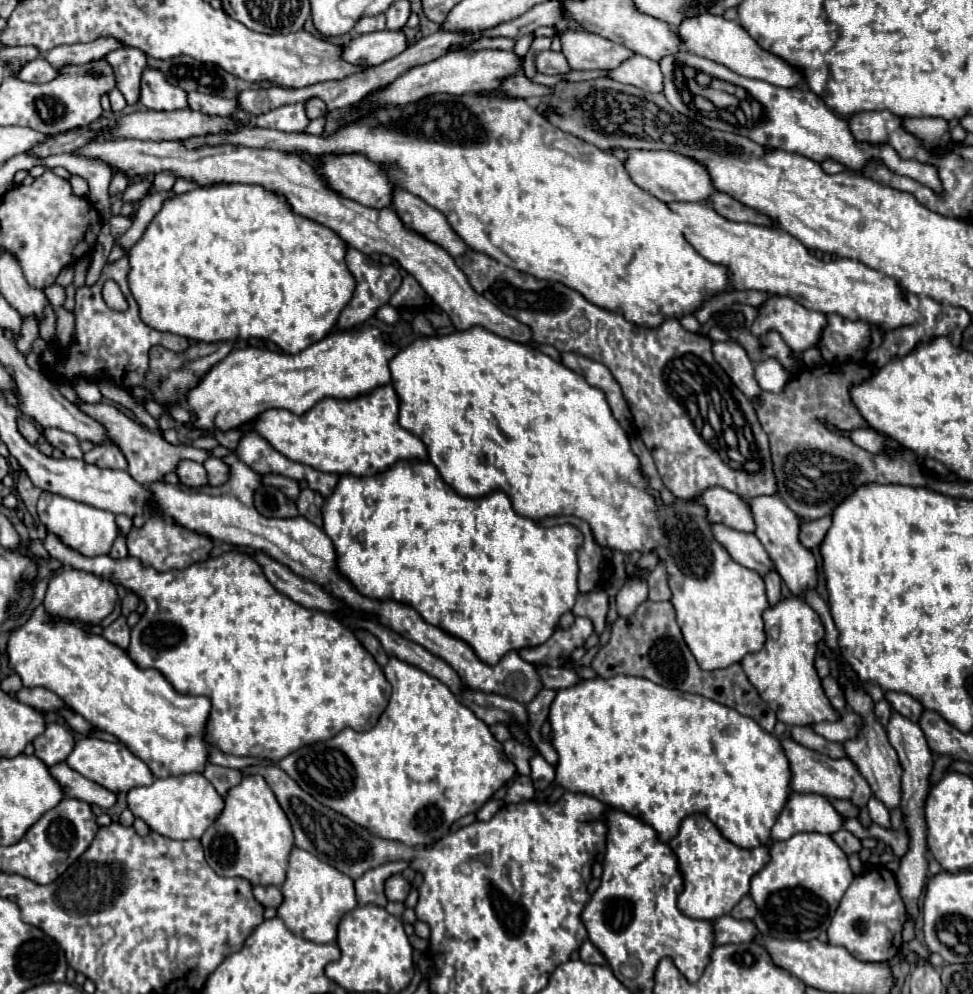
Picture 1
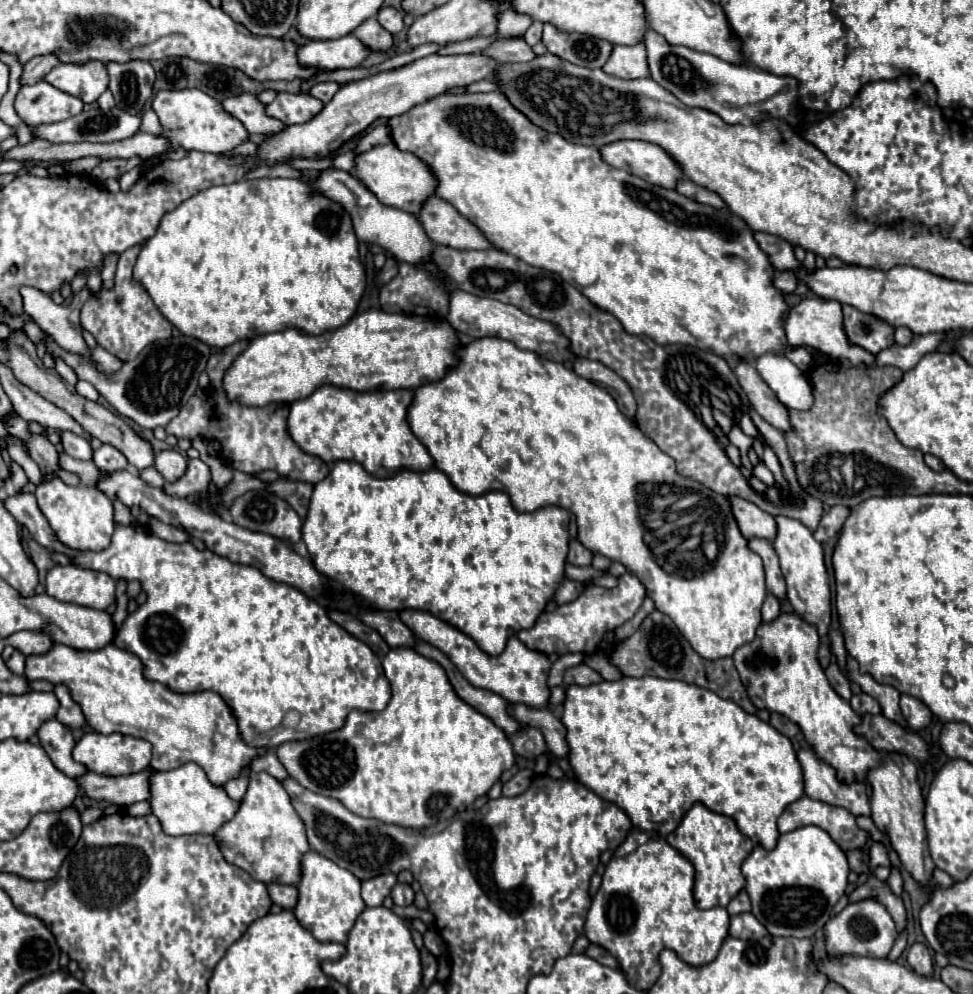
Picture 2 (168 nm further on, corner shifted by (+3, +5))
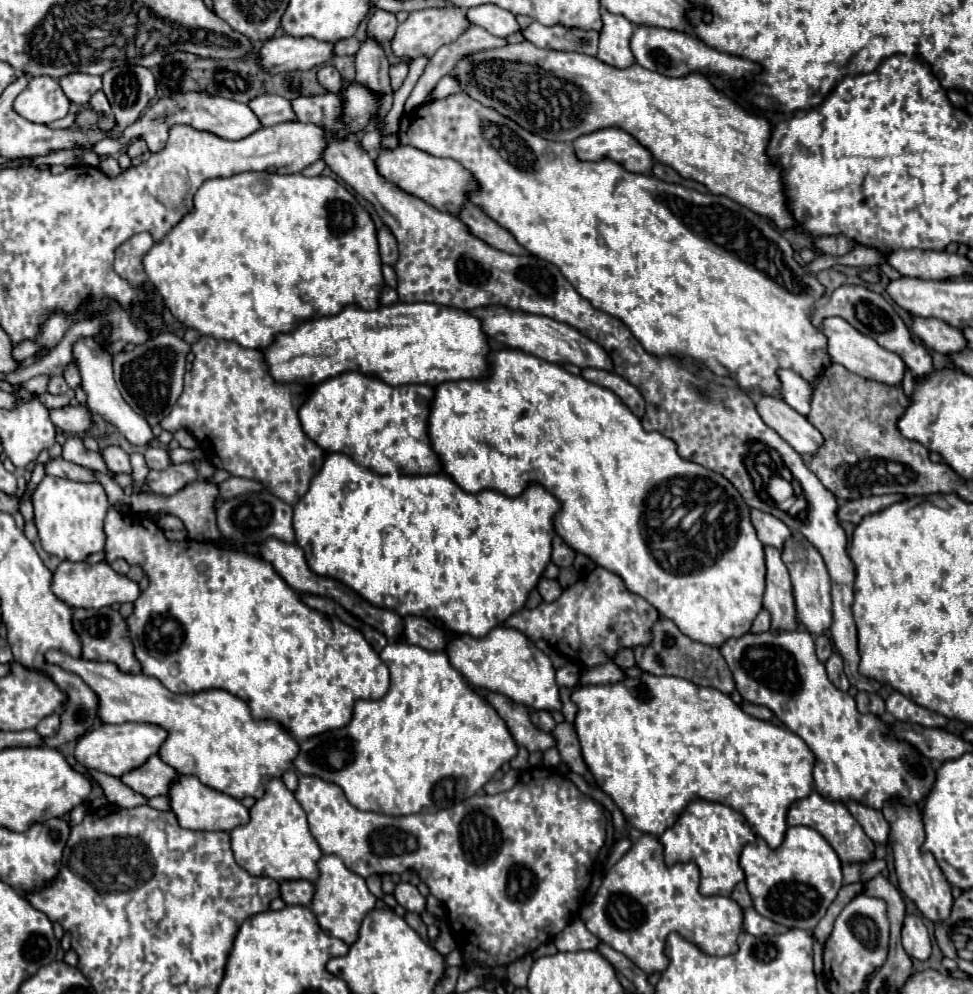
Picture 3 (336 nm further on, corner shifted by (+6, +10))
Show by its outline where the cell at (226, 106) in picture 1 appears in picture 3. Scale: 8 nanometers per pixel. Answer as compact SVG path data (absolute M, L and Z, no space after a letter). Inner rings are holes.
M260 95L260 97L254 97L248 103L248 107L256 113L256 117L260 119L260 123L264 127L296 119L296 115L294 115L294 111L290 107L290 101L280 97L280 95Z

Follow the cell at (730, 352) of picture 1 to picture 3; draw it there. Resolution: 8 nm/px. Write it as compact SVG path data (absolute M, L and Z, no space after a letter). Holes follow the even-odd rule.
M760 395L756 399L756 411L764 423L788 441L800 455L812 455L822 445L822 435L808 423L808 419L796 413L780 397Z

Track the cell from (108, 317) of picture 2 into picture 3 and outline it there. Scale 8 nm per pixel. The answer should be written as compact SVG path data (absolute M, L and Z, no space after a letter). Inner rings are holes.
M138 233L116 249L114 271L124 277L134 289L142 289L146 283L146 275L140 261L144 257L144 251L148 251L152 245L154 239L150 233Z

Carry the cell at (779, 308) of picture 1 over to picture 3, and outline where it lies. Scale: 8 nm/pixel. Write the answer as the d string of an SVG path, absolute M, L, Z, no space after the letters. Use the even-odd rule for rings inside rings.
M826 317L826 319L822 321L822 333L824 333L826 339L828 339L826 351L828 351L832 363L840 363L840 365L844 365L848 371L852 371L852 373L856 373L856 375L862 375L862 377L866 377L866 379L882 381L882 383L886 383L886 385L900 385L900 381L902 381L902 377L904 377L904 367L906 367L906 365L904 365L904 361L902 361L896 353L892 353L892 351L880 347L874 339L870 339L870 337L862 335L860 331L856 331L856 329L854 329L848 321L844 321L842 317Z

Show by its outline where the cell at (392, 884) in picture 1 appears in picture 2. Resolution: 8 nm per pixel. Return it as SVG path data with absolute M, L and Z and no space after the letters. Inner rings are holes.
M395 884L393 890L391 890L391 898L397 906L411 906L413 900L415 900L415 892L409 884Z

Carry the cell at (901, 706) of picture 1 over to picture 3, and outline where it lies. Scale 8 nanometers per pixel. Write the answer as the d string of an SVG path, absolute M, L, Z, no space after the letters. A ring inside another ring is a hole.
M898 691L890 693L890 697L886 699L886 709L894 719L904 721L904 723L916 723L922 727L944 727L948 723L946 717L930 709L924 709L922 705L916 705L912 699L904 697Z

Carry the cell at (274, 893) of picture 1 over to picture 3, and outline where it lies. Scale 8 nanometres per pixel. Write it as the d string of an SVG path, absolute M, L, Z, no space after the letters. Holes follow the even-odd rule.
M280 881L280 897L288 905L310 905L314 885L310 881Z

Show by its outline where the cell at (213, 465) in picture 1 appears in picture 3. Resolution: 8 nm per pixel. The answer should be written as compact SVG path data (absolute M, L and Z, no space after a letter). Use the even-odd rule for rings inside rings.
M186 461L180 465L170 465L164 471L150 471L146 481L154 493L174 495L176 491L180 491L182 487L186 487L196 479L198 479L196 465L192 461Z

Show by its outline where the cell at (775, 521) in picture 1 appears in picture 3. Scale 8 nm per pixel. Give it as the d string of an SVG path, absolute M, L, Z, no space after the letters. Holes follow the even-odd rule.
M794 531L792 537L788 537L788 541L784 543L782 561L788 567L788 573L792 577L796 613L800 623L812 635L822 635L824 631L828 631L832 623L832 601L830 601L830 575L824 565L824 559L820 557L820 551L802 533Z

